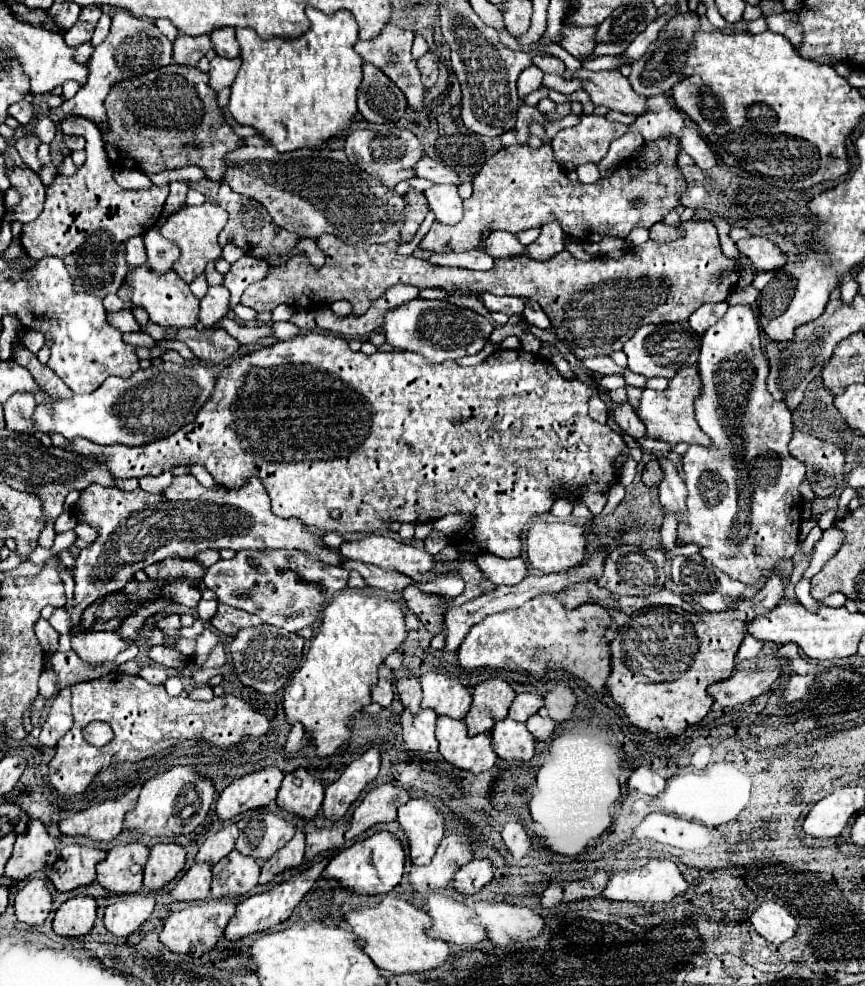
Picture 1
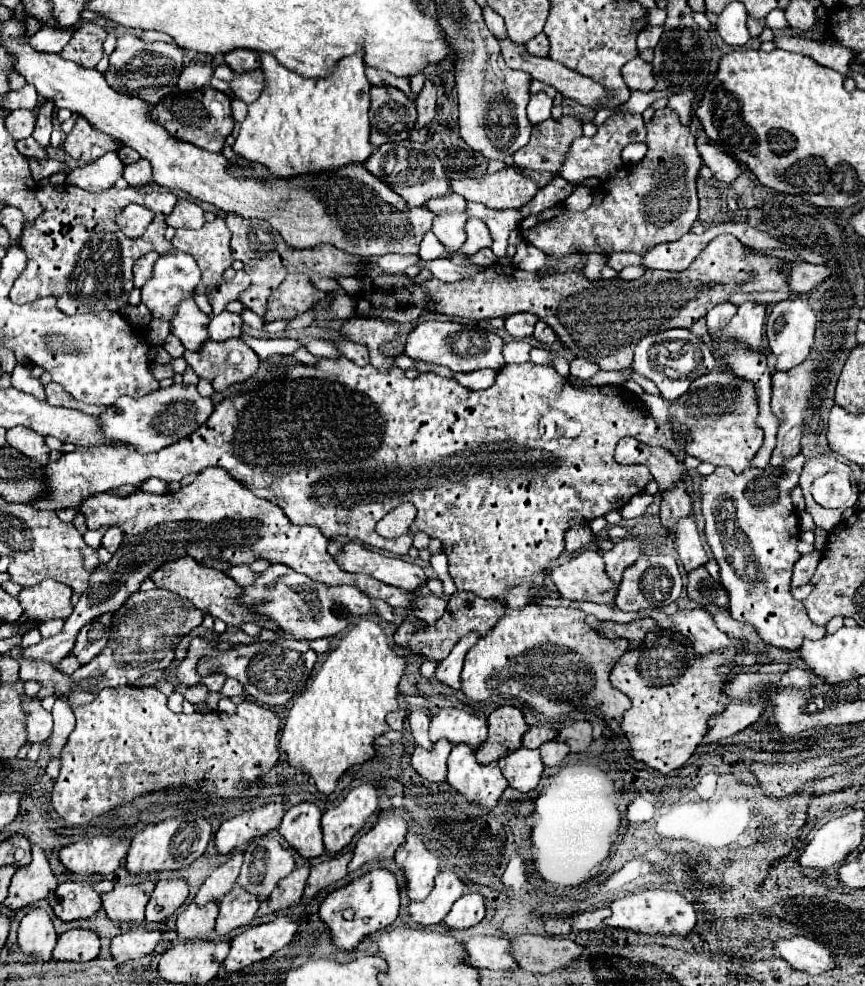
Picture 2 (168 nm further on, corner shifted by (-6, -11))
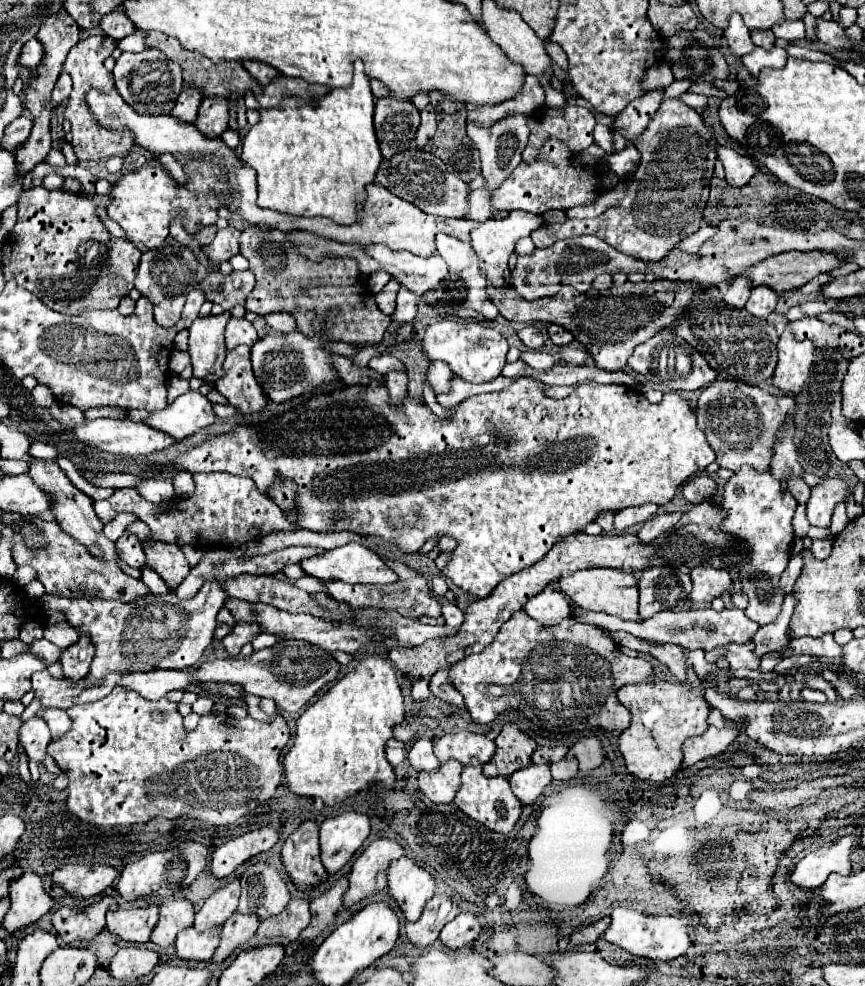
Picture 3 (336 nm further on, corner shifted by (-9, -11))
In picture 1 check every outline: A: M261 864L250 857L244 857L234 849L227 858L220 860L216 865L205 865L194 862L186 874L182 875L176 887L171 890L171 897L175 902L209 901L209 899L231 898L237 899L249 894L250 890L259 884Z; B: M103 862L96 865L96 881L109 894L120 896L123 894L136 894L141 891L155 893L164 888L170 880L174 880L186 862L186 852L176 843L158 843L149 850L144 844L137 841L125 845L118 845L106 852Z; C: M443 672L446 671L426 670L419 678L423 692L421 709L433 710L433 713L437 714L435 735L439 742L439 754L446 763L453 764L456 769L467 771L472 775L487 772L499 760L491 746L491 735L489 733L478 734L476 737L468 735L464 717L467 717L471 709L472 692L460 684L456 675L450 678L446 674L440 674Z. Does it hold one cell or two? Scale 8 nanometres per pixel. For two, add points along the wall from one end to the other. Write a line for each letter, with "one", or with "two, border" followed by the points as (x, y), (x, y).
A: two, border (212, 866), (210, 868), (211, 898)
B: two, border (149, 850), (142, 874), (143, 890)
C: two, border (437, 717), (448, 716), (463, 721)

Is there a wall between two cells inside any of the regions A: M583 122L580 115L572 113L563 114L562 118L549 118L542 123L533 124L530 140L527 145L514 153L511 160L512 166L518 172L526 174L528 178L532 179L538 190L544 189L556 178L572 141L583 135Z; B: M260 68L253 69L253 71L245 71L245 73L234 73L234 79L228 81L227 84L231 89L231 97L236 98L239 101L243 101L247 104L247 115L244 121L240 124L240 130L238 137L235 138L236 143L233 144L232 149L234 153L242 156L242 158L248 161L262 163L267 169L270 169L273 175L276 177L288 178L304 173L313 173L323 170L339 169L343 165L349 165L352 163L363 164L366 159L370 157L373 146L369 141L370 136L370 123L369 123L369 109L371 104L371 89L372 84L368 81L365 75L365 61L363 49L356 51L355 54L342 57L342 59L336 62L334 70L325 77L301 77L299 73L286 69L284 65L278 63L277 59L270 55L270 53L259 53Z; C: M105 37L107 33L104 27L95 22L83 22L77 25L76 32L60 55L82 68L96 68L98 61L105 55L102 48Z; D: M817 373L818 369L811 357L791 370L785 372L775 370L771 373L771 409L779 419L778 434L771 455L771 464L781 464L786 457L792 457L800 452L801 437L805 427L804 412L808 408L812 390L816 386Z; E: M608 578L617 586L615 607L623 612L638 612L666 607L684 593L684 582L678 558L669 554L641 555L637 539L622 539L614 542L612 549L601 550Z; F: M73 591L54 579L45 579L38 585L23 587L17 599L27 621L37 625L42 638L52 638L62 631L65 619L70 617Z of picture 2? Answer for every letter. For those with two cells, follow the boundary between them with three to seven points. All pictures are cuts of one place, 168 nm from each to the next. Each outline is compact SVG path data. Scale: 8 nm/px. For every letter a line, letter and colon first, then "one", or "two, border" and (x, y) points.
A: two, border (512, 164), (515, 163), (519, 166), (536, 170), (549, 170), (556, 174)
B: two, border (260, 68), (264, 78), (262, 90), (256, 98), (247, 104)
C: one
D: one
E: two, border (641, 556), (622, 573), (618, 586)
F: two, border (64, 620), (61, 618), (51, 618), (37, 625)

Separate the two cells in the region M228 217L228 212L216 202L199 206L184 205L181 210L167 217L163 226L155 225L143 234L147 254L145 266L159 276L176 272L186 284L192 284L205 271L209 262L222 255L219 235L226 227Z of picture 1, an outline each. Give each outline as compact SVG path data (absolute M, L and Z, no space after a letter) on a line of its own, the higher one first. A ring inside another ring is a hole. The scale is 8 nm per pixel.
M206 202L199 206L184 205L181 210L165 219L165 224L160 227L161 234L170 242L176 243L181 250L180 258L173 265L173 272L176 272L186 284L192 284L205 271L209 262L222 255L219 235L226 227L228 217L228 212L216 202Z
M153 226L143 234L147 254L145 266L159 276L173 271L173 265L181 256L180 247L161 234L160 227Z

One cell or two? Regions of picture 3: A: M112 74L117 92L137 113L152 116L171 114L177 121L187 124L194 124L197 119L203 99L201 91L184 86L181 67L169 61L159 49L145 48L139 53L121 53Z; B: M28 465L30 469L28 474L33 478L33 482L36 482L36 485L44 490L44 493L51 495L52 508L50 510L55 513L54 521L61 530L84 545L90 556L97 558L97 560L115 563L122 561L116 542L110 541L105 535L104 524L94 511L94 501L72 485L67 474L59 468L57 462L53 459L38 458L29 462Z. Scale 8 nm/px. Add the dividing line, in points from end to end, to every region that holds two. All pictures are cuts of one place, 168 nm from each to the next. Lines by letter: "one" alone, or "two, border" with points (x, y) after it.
A: two, border (184, 86), (176, 98), (170, 113)
B: one

